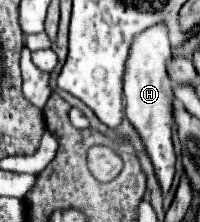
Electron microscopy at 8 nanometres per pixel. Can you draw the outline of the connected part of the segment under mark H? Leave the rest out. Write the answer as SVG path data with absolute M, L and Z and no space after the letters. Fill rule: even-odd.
M155 24L135 36L131 42L131 52L127 56L127 72L123 78L123 92L125 92L125 112L131 124L141 134L147 154L155 166L155 174L159 178L163 194L169 192L173 174L175 174L175 150L171 142L171 126L173 126L173 112L171 102L171 80L167 78L167 62L171 58L171 46L167 38L167 24Z

